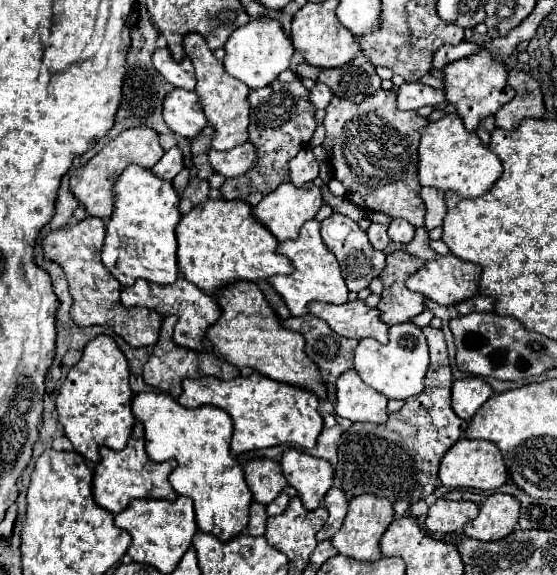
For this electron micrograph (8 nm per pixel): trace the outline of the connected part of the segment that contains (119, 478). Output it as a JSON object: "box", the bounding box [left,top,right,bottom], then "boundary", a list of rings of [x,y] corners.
{"box":[93,423,177,513],"boundary":[[[135,423],[133,433],[127,441],[127,447],[121,451],[113,451],[107,447],[101,447],[101,461],[95,465],[93,473],[93,499],[99,507],[105,507],[111,513],[123,511],[131,499],[177,499],[177,493],[173,491],[169,483],[169,475],[175,467],[173,461],[165,463],[153,463],[143,447],[143,425]]]}

